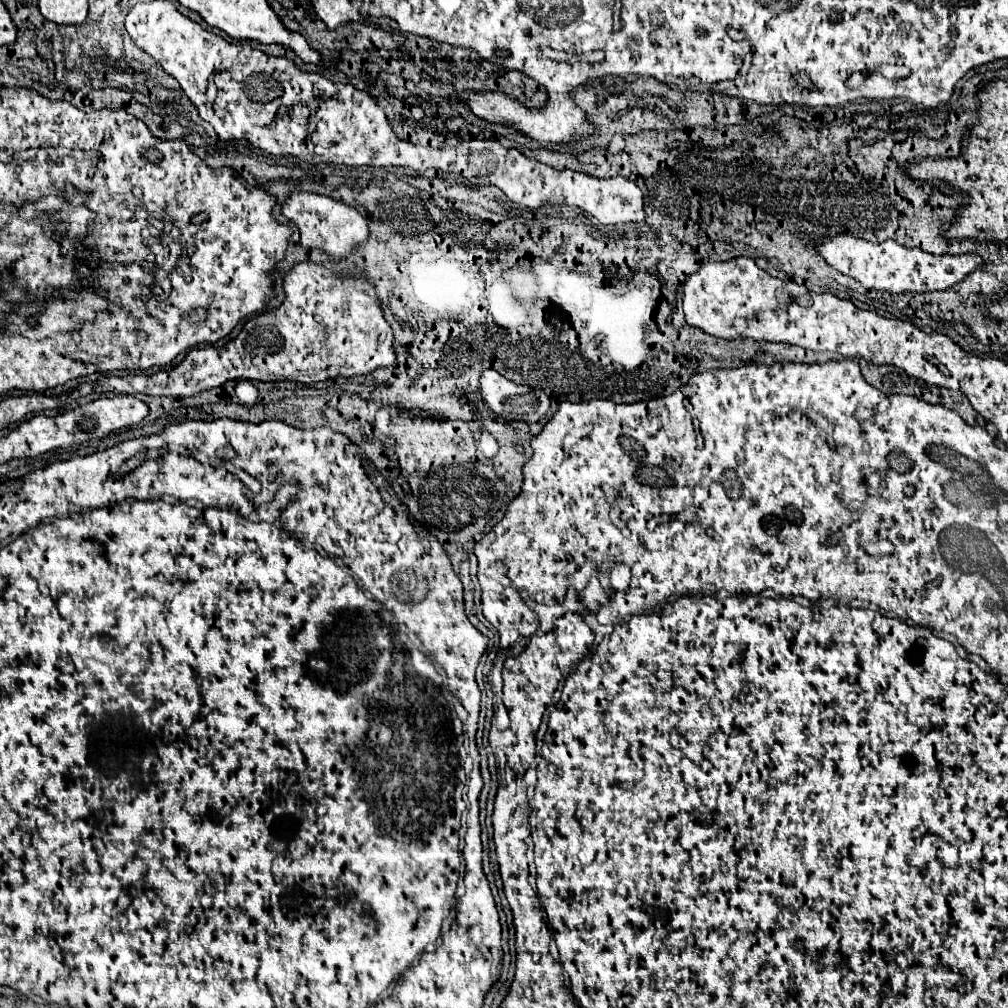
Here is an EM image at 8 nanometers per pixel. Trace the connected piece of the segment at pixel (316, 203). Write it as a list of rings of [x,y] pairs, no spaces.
[[[293,190],[287,200],[281,204],[281,212],[287,220],[293,220],[293,224],[301,232],[301,244],[305,248],[319,248],[325,250],[333,258],[345,258],[347,252],[361,244],[369,236],[367,220],[351,206],[341,204],[339,200],[333,200],[323,194],[315,192],[303,192],[303,190]]]

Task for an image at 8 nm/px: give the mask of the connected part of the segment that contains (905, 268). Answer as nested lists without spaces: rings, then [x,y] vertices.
[[[837,234],[837,236],[825,238],[823,242],[817,244],[817,252],[827,260],[827,264],[831,264],[839,272],[859,280],[865,288],[889,290],[893,294],[945,290],[945,288],[953,286],[955,282],[963,280],[971,270],[983,266],[983,260],[975,254],[933,256],[919,248],[909,250],[901,244],[895,244],[895,240],[873,244],[873,242],[855,238],[851,234]]]

